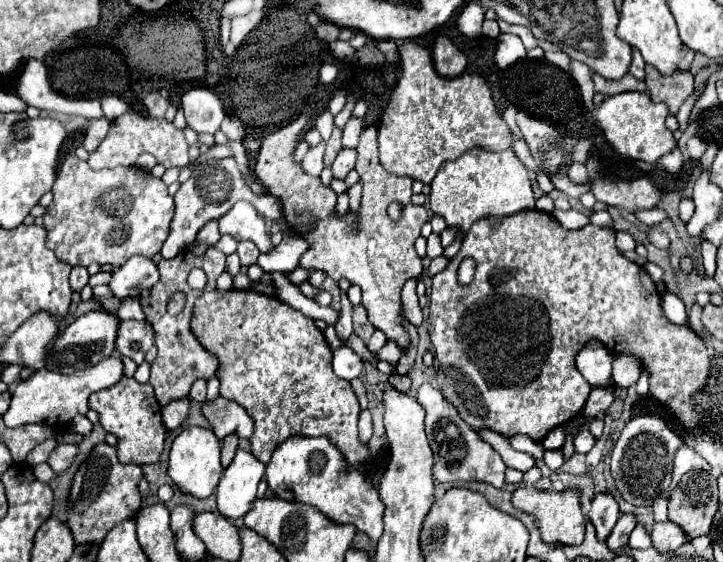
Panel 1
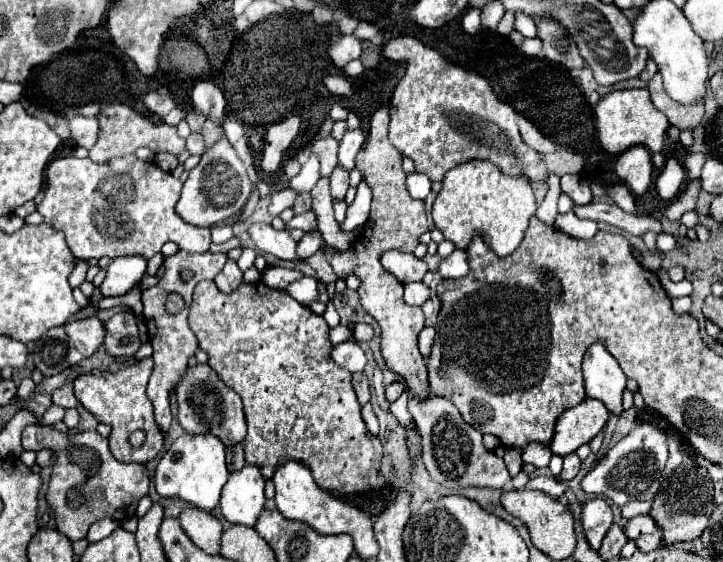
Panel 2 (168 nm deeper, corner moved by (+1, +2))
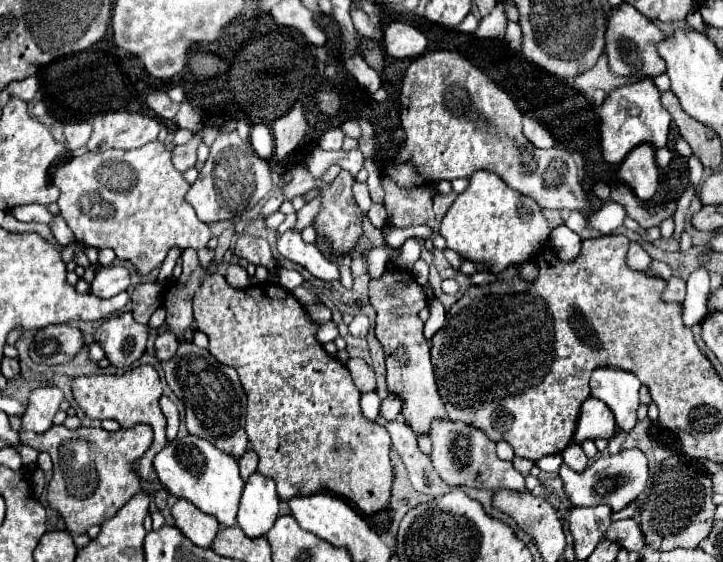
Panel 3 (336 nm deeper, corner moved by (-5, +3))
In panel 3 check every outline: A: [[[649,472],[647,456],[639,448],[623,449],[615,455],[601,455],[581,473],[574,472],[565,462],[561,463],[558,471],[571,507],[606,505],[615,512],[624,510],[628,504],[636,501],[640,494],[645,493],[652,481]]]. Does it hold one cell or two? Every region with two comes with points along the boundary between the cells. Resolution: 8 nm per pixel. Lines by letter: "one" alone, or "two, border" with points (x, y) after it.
A: one

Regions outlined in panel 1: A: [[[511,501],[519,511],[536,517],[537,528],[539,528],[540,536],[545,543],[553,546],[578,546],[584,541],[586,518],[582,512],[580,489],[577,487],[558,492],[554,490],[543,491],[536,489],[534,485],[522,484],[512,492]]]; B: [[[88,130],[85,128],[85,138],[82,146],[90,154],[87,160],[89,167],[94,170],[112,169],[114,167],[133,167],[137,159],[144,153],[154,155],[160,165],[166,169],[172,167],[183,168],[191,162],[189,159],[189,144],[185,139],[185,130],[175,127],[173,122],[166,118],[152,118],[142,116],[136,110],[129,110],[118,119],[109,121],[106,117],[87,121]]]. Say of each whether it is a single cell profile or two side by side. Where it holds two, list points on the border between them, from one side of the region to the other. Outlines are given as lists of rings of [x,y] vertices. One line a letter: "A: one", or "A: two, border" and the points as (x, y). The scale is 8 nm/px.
A: one
B: two, border (111, 121), (104, 138), (95, 149), (89, 152)

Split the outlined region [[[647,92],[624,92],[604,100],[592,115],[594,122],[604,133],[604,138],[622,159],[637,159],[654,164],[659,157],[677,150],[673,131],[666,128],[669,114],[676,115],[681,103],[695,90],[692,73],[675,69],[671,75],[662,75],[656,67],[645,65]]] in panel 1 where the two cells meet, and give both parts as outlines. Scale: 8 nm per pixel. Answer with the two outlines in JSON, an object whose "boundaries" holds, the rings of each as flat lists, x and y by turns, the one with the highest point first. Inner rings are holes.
{"boundaries":[[[645,65,645,79,647,93,654,102,664,102,669,107,669,114,676,115,681,107,681,103,688,98,695,90,692,73,689,70,675,69,671,75,662,75,656,67]],[[624,92,604,100,592,115,604,133,604,138,622,159,637,159,654,164,659,157,677,150,673,131,666,128,669,107,664,102,654,102,647,92]]]}

